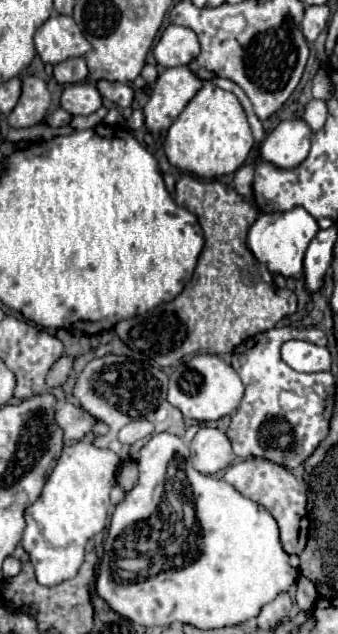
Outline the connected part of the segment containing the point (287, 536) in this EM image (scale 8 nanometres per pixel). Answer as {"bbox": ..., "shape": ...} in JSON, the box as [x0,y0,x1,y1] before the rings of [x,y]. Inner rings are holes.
{"bbox":[224,458,310,554],"shape":[[[266,458],[242,460],[228,466],[224,480],[232,484],[242,496],[262,504],[280,526],[280,540],[288,554],[300,554],[304,550],[309,536],[310,518],[306,514],[306,482],[298,480],[290,470],[280,464],[274,464]]]}

